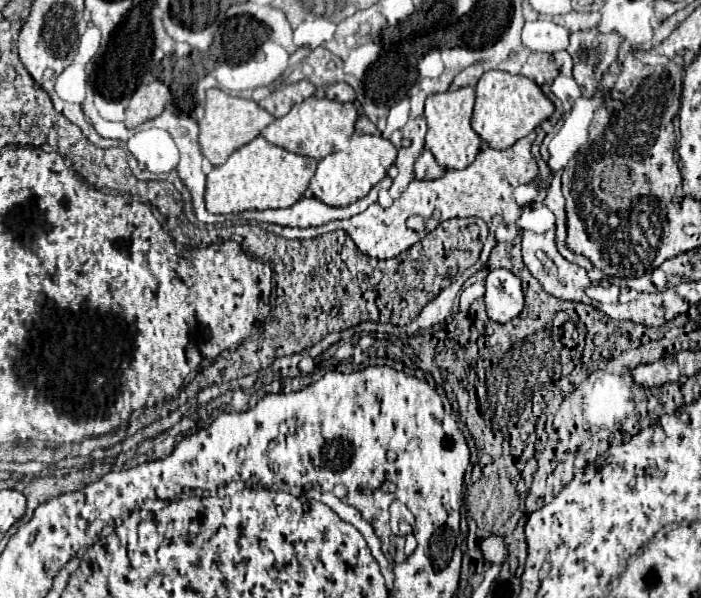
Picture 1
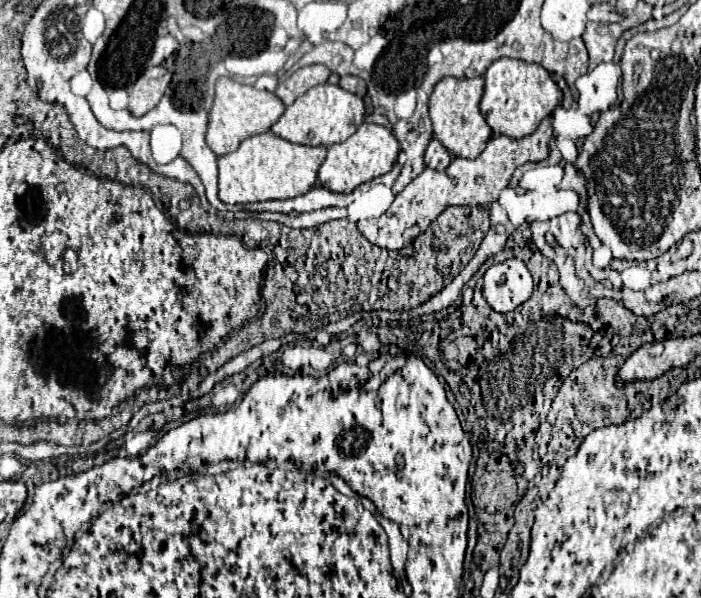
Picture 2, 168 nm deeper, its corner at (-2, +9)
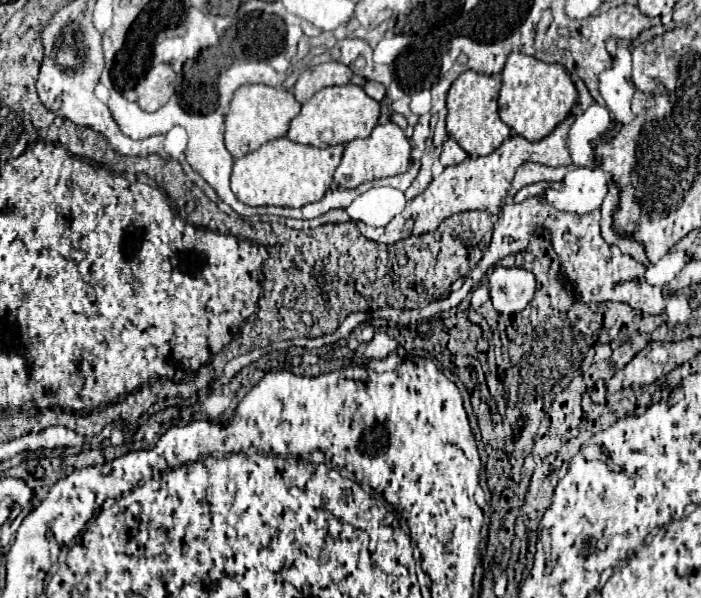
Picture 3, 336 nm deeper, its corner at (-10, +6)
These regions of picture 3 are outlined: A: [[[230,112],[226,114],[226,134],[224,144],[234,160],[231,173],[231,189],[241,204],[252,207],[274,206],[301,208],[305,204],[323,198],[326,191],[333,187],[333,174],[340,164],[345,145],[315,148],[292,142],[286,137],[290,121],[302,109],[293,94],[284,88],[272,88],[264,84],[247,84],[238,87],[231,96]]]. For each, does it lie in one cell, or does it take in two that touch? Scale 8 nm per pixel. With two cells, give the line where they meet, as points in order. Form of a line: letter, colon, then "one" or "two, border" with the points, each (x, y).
A: two, border (285, 137), (274, 137), (238, 158)

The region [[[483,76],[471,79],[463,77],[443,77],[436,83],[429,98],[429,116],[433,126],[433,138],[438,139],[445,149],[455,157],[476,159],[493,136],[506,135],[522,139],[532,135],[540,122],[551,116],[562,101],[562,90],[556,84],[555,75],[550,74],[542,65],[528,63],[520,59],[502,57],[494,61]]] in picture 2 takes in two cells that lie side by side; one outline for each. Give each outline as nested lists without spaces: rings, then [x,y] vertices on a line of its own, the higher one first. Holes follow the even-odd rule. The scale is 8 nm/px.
[[[502,57],[494,61],[485,72],[484,93],[479,107],[493,136],[506,135],[522,139],[532,135],[540,122],[551,116],[562,101],[563,92],[556,84],[555,75],[550,74],[542,65]]]
[[[447,76],[436,83],[430,94],[429,116],[433,126],[433,138],[438,139],[453,158],[476,159],[484,151],[488,140],[493,137],[492,129],[479,107],[484,86],[483,76],[471,79]]]

